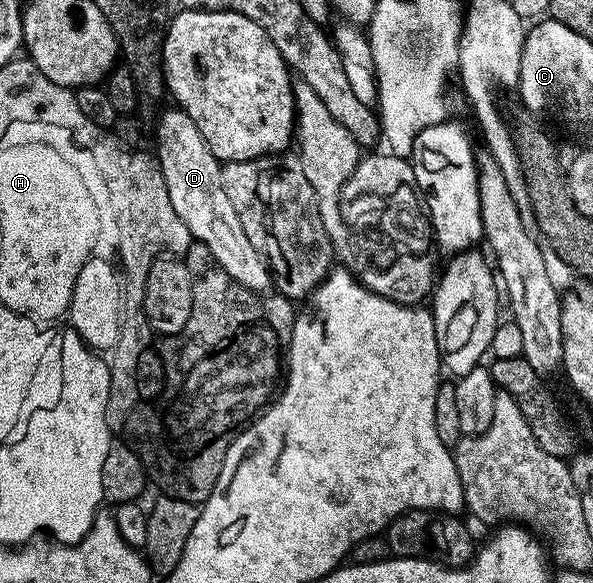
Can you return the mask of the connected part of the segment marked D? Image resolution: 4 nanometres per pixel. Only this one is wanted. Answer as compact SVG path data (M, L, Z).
M179 109L171 110L161 110L155 120L154 155L162 169L166 193L170 193L170 205L174 205L174 213L182 217L182 225L186 225L193 240L206 245L206 249L214 253L218 265L222 265L222 269L226 269L234 281L246 289L264 293L267 287L273 286L274 276L267 259L258 249L254 249L254 245L250 245L250 237L246 237L242 221L238 221L238 213L234 213L234 205L230 205L230 197L226 197L220 160L214 157L214 153L210 153L202 133L198 133L188 114Z

